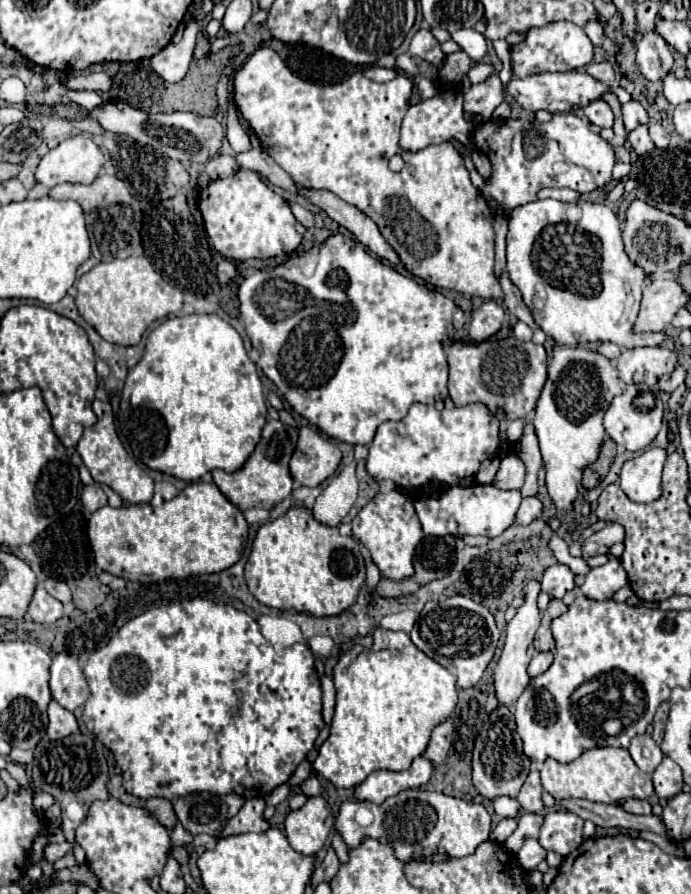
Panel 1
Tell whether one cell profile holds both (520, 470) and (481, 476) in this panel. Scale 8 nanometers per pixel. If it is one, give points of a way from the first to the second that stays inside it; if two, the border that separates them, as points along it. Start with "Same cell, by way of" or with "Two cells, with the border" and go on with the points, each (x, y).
Two cells, with the border (490, 485), (491, 482), (494, 480), (494, 475), (498, 472), (498, 467), (500, 466), (501, 459)

